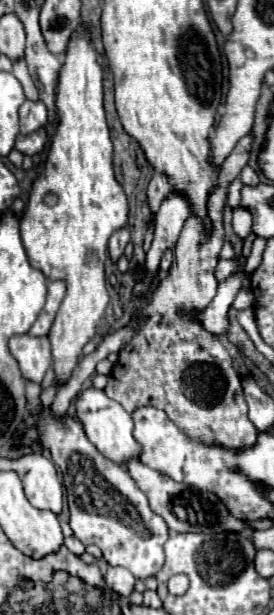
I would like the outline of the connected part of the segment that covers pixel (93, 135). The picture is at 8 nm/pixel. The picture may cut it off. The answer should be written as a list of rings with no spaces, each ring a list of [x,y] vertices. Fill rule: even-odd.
[[[82,27],[72,35],[64,57],[66,59],[60,69],[58,91],[56,91],[56,109],[60,115],[60,123],[50,143],[44,173],[34,181],[28,207],[20,219],[20,235],[22,235],[22,243],[24,243],[30,265],[36,271],[44,273],[48,281],[60,279],[66,283],[64,303],[60,305],[54,325],[48,333],[50,347],[52,347],[54,381],[58,385],[64,385],[72,377],[74,369],[82,361],[84,345],[94,339],[96,329],[104,319],[104,313],[110,301],[106,291],[106,279],[104,279],[108,239],[114,231],[124,229],[128,225],[128,201],[122,187],[114,179],[114,169],[112,169],[112,141],[110,141],[110,133],[104,117],[104,105],[102,105],[102,67],[96,61],[94,43],[90,41],[88,33]]]

